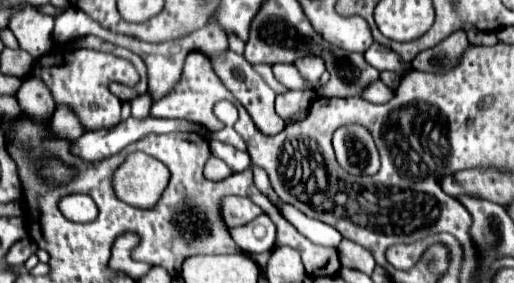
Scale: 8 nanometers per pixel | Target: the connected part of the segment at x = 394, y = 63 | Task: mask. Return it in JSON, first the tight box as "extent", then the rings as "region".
{"extent":[365,43,409,73],"region":[[[373,43],[367,51],[365,51],[365,59],[369,65],[373,65],[375,69],[383,71],[383,69],[389,69],[389,71],[395,71],[395,73],[403,73],[409,65],[401,63],[399,55],[393,53],[391,49],[387,51],[379,51],[379,43]]]}

